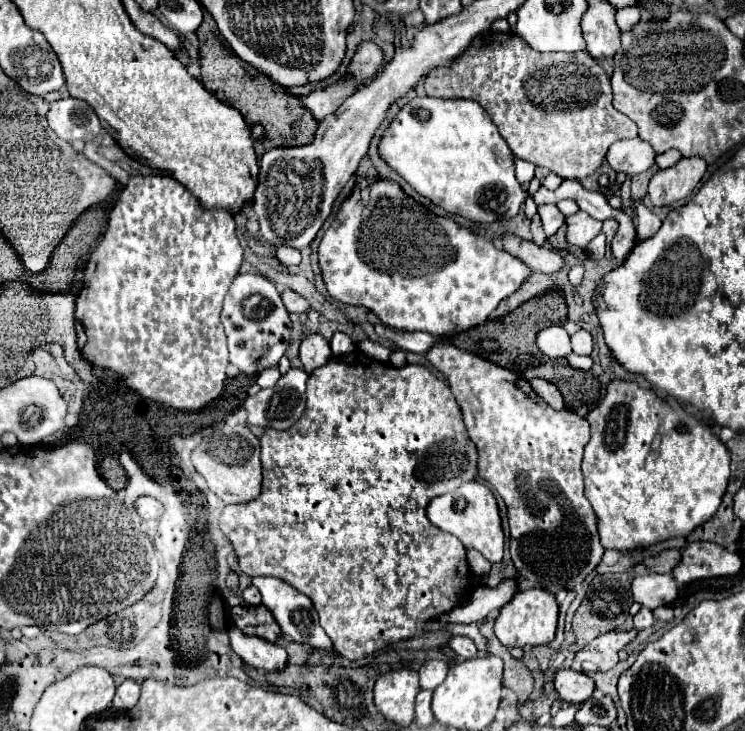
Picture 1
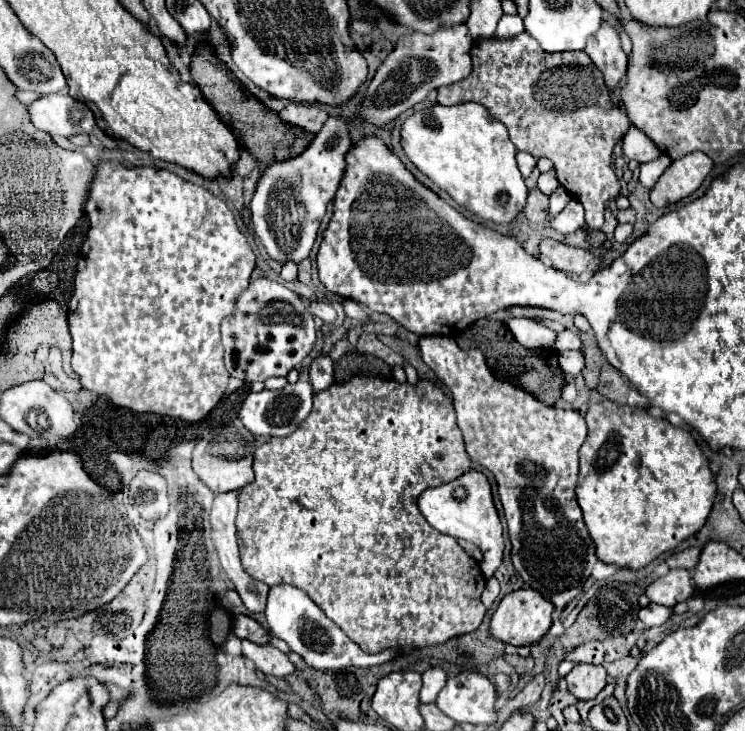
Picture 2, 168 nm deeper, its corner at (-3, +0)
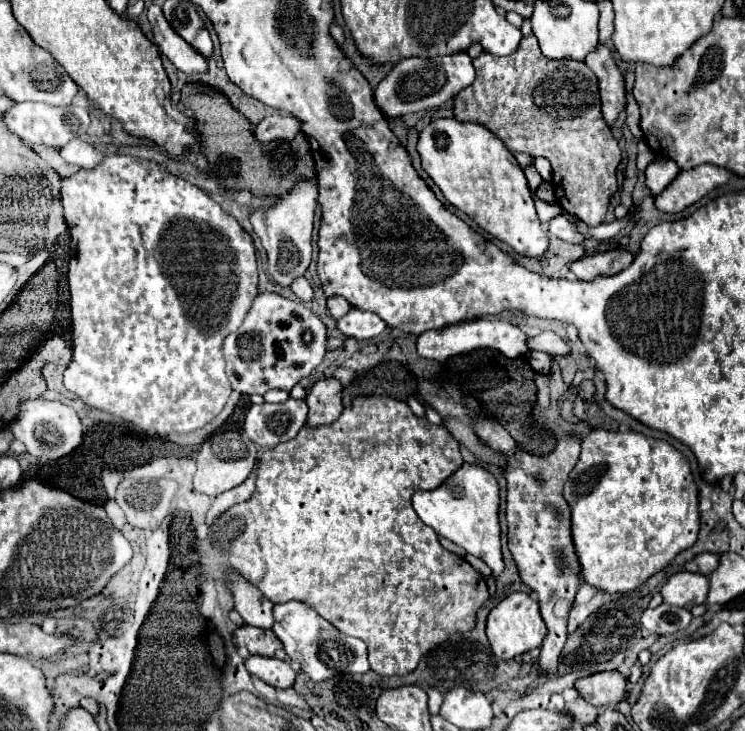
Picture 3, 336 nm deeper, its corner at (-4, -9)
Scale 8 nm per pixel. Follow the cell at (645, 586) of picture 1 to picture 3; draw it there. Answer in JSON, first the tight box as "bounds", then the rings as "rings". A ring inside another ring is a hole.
{"bounds":[661,571,709,607],"rings":[[[689,571],[675,573],[661,589],[665,603],[679,607],[685,605],[695,607],[699,603],[705,603],[707,593],[709,593],[709,579],[701,573],[689,573]]]}

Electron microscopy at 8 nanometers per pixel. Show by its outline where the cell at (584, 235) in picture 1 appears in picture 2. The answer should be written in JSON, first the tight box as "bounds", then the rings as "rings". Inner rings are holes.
{"bounds":[438,32,632,230],"rings":[[[526,32],[508,40],[476,40],[470,56],[470,76],[440,86],[438,104],[478,102],[486,106],[496,120],[506,124],[510,140],[518,150],[554,162],[560,184],[582,202],[586,224],[600,230],[604,224],[604,202],[620,192],[620,182],[610,168],[612,150],[632,126],[624,110],[610,100],[602,72],[590,62],[586,52],[548,54]]]}

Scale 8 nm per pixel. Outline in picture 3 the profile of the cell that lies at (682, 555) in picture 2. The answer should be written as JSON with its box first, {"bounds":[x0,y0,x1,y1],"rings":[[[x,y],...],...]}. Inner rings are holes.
{"bounds":[685,553,719,575],"rings":[[[703,553],[703,555],[697,555],[695,559],[691,559],[685,569],[687,571],[693,571],[693,573],[701,573],[701,575],[709,575],[717,569],[719,565],[719,555],[715,553]]]}

